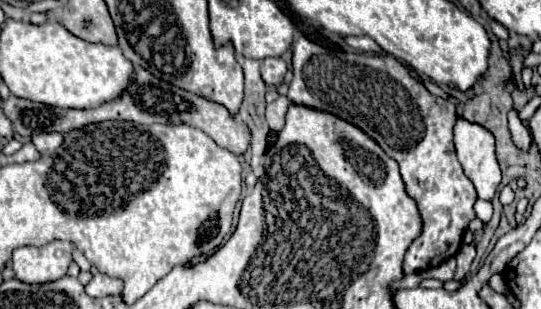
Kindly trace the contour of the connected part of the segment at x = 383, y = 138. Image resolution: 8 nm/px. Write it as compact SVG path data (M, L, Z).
M299 37L295 41L293 81L291 81L291 91L287 97L293 103L301 103L301 105L309 105L321 111L335 113L341 119L361 127L385 149L387 155L391 155L399 163L407 193L417 201L421 217L423 217L423 233L411 243L405 255L405 265L403 265L405 273L425 271L455 257L455 253L461 247L461 239L467 225L475 219L473 205L477 201L477 191L473 183L467 179L467 175L463 173L463 167L455 155L453 123L457 119L457 113L451 101L431 95L425 89L425 85L413 79L409 69L391 55L375 57L375 55L361 55L361 53L335 53L319 43L309 41L307 37Z

